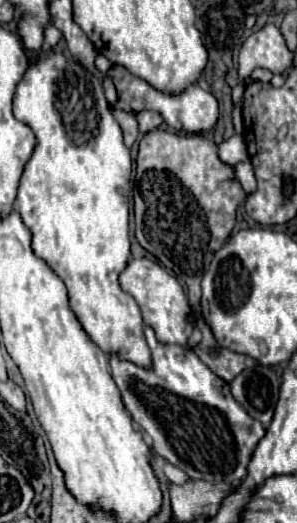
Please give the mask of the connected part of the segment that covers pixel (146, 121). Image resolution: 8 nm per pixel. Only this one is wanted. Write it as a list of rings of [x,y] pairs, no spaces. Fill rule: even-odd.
[[[148,110],[142,112],[142,114],[138,114],[136,118],[138,118],[138,122],[140,122],[140,132],[142,132],[142,134],[150,132],[152,128],[158,128],[158,126],[164,122],[158,112],[148,112]]]

